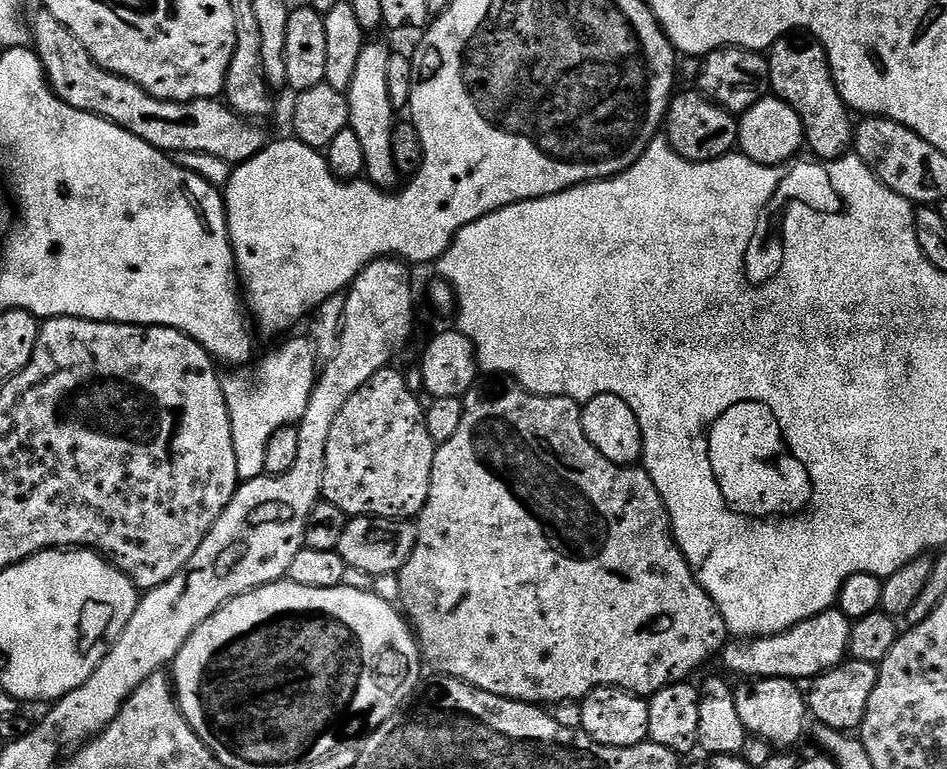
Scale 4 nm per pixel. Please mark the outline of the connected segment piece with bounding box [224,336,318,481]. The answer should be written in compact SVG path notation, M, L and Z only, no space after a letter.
M296 336L286 341L277 352L270 353L260 365L257 363L254 376L240 376L224 384L224 396L232 419L234 459L238 462L241 481L265 475L266 446L270 438L274 438L278 430L299 425L302 414L306 414L318 375L316 347L315 339Z

